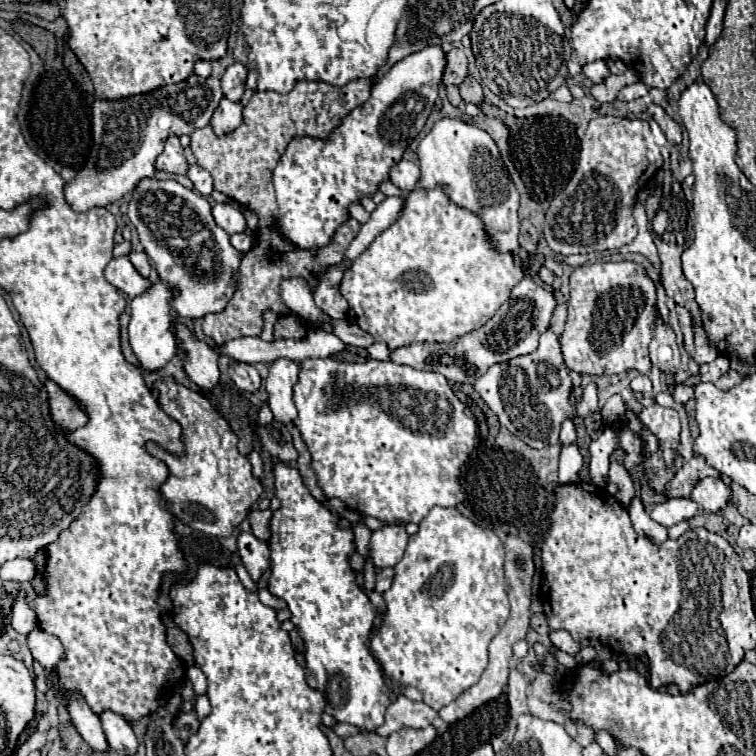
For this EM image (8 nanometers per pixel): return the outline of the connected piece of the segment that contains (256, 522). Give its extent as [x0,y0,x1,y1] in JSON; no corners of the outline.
[250,511,272,541]

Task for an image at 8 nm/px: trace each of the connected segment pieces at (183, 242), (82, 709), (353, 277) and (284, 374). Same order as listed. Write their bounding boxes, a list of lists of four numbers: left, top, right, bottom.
[[128,179,242,319],[68,693,108,751],[340,187,524,351],[266,359,300,423]]

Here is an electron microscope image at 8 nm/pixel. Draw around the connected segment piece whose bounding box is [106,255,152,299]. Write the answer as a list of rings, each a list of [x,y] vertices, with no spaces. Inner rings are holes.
[[[122,255],[118,259],[112,259],[106,267],[106,279],[116,285],[124,295],[128,295],[130,299],[142,295],[144,291],[150,289],[150,279],[142,277],[134,265],[130,263],[128,255]]]

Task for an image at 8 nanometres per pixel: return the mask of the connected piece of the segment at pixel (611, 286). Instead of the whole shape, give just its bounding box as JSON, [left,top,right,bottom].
[560,261,656,375]

